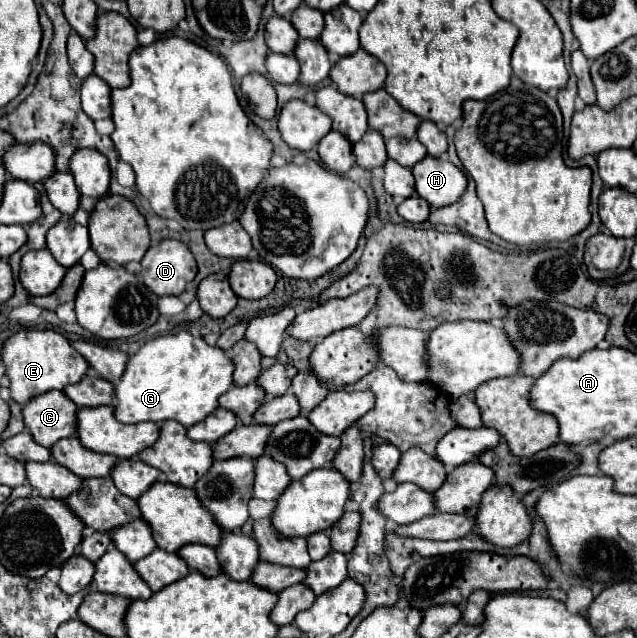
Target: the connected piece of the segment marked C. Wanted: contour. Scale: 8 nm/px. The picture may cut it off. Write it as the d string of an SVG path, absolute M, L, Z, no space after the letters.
M50 390L38 398L32 398L32 402L22 408L22 414L32 438L46 448L78 432L78 406L60 390Z

